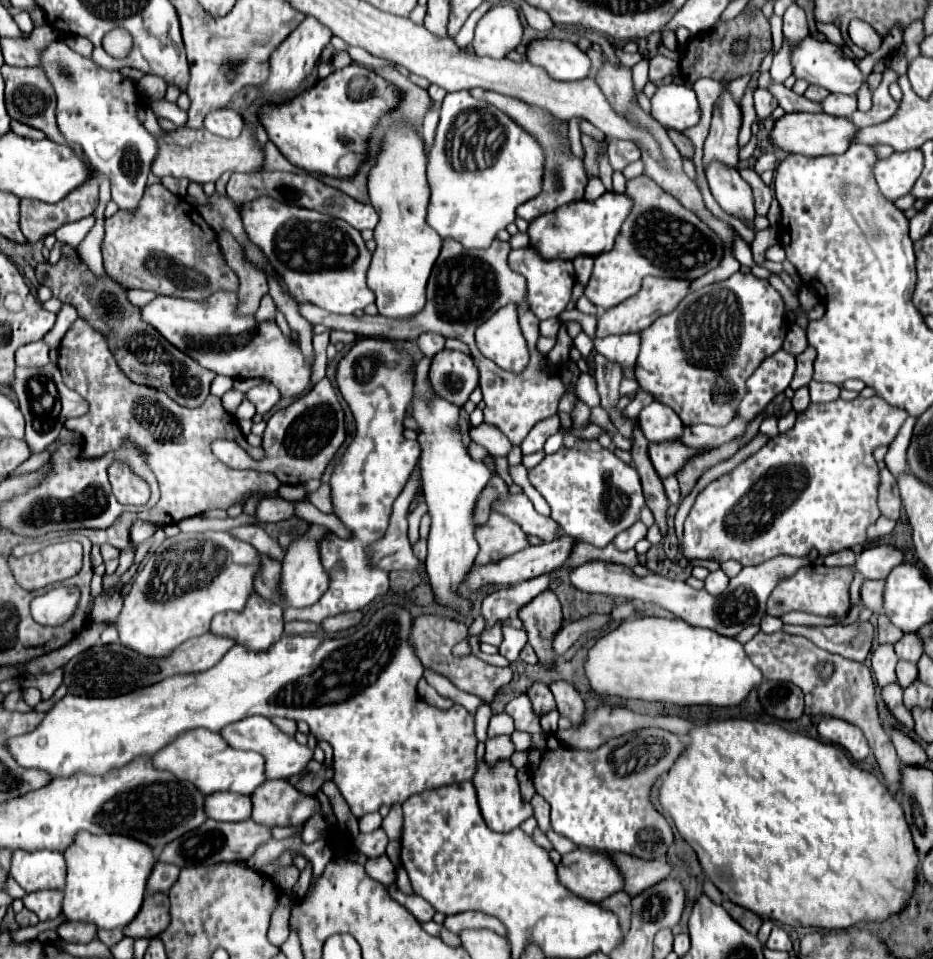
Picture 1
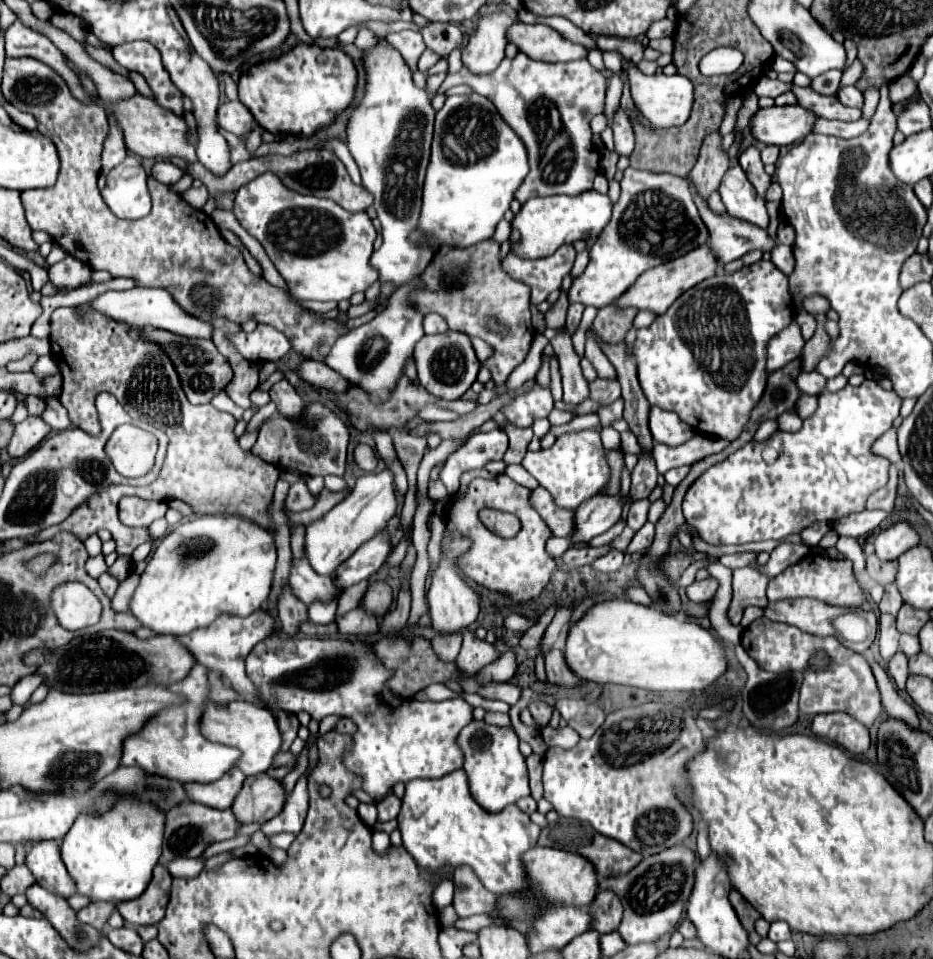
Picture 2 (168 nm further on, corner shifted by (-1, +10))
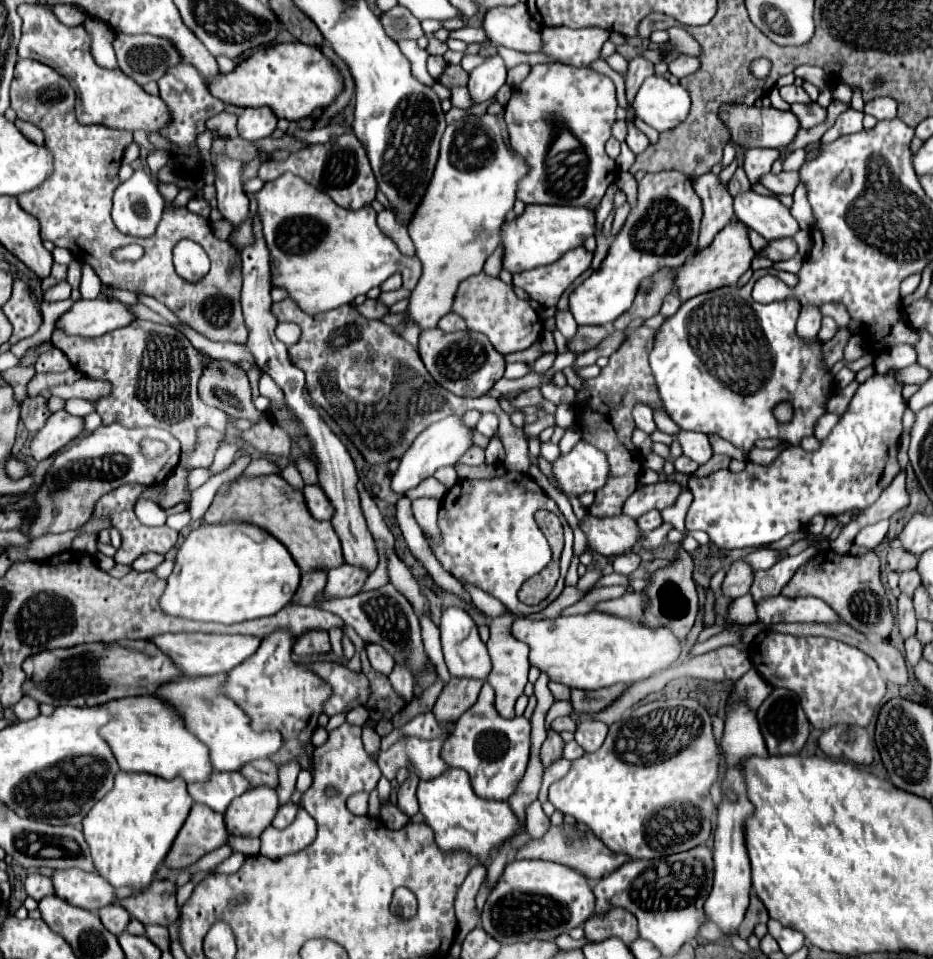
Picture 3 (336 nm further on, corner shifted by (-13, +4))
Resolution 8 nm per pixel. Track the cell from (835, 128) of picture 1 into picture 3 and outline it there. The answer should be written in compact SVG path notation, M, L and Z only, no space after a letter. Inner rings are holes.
M723 103L719 107L719 119L731 133L731 141L741 147L775 147L783 149L799 131L799 121L791 111L779 111L775 107L755 107L745 103Z

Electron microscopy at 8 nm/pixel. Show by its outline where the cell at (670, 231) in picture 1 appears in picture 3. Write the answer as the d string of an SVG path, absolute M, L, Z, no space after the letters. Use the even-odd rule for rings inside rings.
M675 171L647 173L639 181L637 207L629 213L619 237L615 237L609 247L609 255L601 267L569 295L569 311L577 325L613 323L631 307L643 277L649 277L661 267L681 267L697 251L701 215L701 199L693 191L689 177Z

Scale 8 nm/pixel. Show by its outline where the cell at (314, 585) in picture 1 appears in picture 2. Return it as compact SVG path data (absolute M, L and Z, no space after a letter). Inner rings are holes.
M385 467L381 473L365 473L357 479L353 491L335 505L327 515L307 525L305 533L305 557L315 573L331 577L341 563L351 557L359 545L363 545L379 527L397 513L397 497L393 489L393 473Z

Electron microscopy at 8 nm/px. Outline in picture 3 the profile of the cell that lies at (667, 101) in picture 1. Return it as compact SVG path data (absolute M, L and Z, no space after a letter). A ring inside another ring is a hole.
M659 75L647 77L633 99L635 115L659 133L679 125L679 121L687 117L689 107L689 93Z

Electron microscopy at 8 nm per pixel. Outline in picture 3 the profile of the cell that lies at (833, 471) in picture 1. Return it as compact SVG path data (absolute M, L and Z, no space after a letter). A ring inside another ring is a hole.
M895 371L875 373L865 383L859 385L853 395L849 409L841 415L839 423L833 427L831 435L821 441L819 451L809 453L799 445L785 449L773 463L761 467L755 463L747 463L745 471L731 473L729 469L721 469L711 473L709 477L691 477L689 491L693 493L693 503L687 513L687 529L705 531L711 541L721 549L743 549L743 547L759 547L769 545L783 539L787 533L795 533L809 525L813 515L839 515L851 509L865 509L875 503L879 493L893 481L899 473L897 465L897 443L903 431L901 417L907 409L907 403L901 395L903 385L895 379Z

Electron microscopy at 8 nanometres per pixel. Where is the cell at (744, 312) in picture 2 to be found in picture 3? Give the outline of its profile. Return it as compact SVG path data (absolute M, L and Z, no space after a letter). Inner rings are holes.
M761 269L753 273L745 287L721 287L687 299L679 311L663 323L649 355L659 395L669 417L685 431L717 433L741 451L751 451L755 441L769 437L779 437L791 445L799 445L803 437L813 435L819 417L827 413L825 401L835 393L835 379L823 365L823 343L819 339L803 341L795 331L795 321L801 311L799 301L795 297L767 305L753 301L753 283L763 275L775 275L783 283L789 283L789 287L797 285L795 273ZM781 401L789 401L795 411L787 425L777 423L773 417L773 407Z

